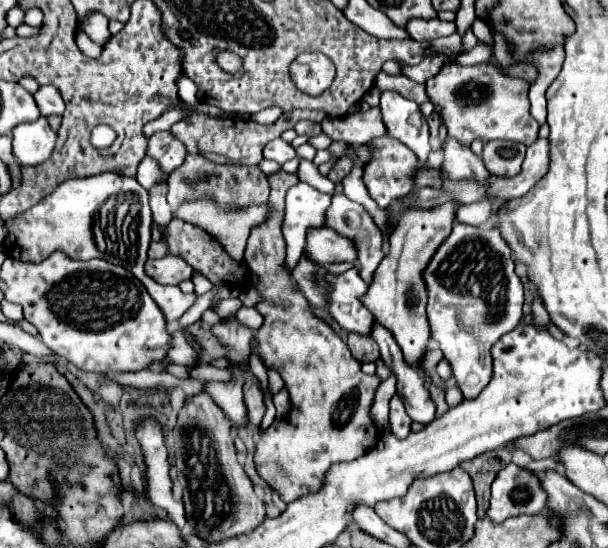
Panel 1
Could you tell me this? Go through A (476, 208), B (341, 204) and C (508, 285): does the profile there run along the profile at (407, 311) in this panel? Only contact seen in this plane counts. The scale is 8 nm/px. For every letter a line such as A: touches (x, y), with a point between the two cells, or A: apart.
A: touches (455, 213)
B: touches (377, 267)
C: touches (426, 283)

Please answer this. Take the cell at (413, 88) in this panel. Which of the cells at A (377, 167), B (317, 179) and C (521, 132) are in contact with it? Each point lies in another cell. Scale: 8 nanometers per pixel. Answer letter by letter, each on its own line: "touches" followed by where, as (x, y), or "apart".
A: apart
B: apart
C: touches (426, 93)

